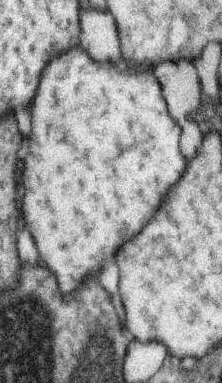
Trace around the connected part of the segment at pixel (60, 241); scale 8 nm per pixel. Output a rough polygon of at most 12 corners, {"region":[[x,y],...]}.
{"region":[[80,48],[32,108],[22,214],[66,299],[185,174],[154,74]]}

